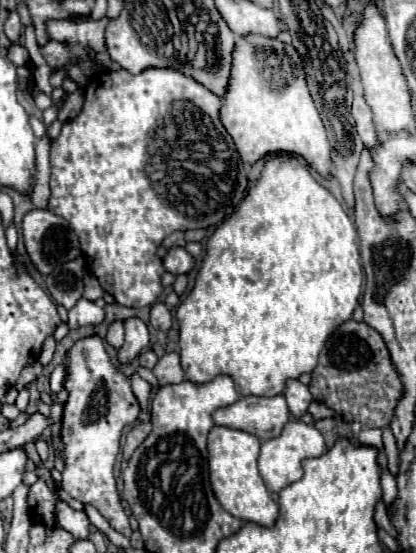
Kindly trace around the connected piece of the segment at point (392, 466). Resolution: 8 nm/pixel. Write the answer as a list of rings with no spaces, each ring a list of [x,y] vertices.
[[[389,427],[383,431],[383,443],[385,443],[387,459],[389,459],[389,471],[395,475],[399,471],[399,467],[397,467],[397,463],[399,463],[399,449],[397,449],[395,437],[393,437],[393,433],[391,433]]]

